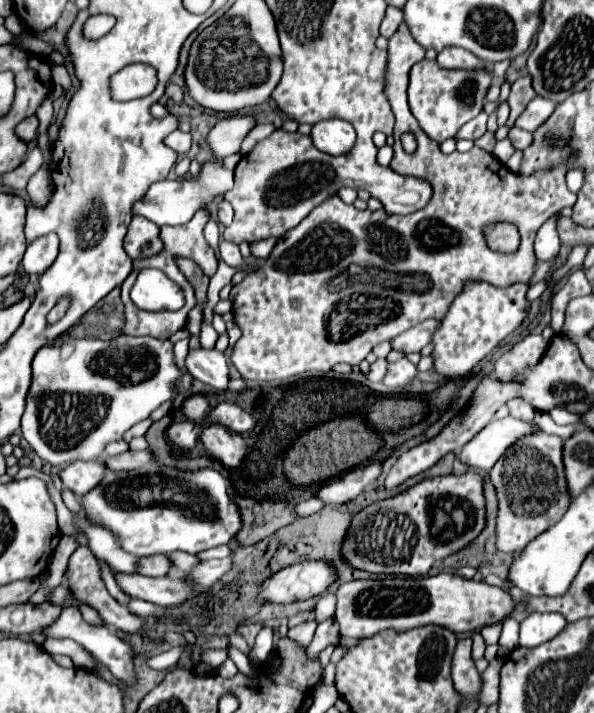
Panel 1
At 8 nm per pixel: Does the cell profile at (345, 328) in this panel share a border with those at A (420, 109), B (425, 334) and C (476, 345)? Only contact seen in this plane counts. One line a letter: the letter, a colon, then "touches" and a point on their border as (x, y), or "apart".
A: touches (411, 110)
B: touches (416, 325)
C: touches (481, 281)

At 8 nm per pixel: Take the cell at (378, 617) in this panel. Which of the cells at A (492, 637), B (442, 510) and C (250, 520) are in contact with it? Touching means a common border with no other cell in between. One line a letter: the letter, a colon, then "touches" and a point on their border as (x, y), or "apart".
A: touches (490, 623)
B: touches (408, 576)
C: apart

